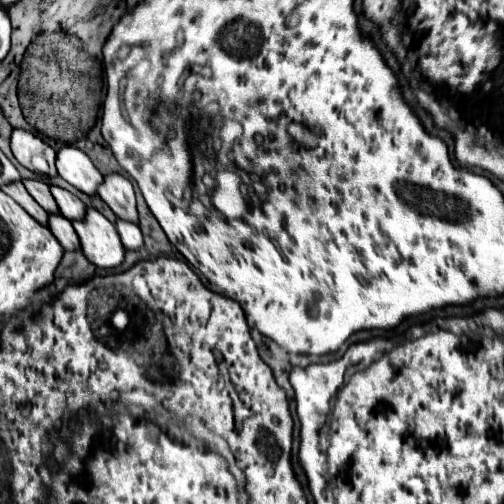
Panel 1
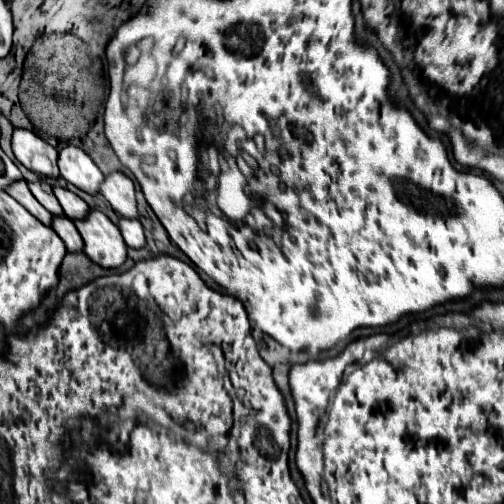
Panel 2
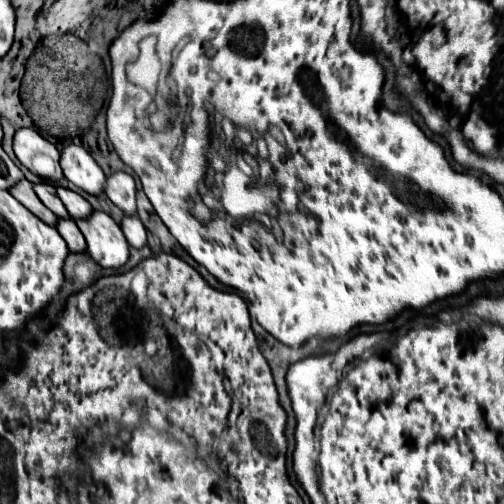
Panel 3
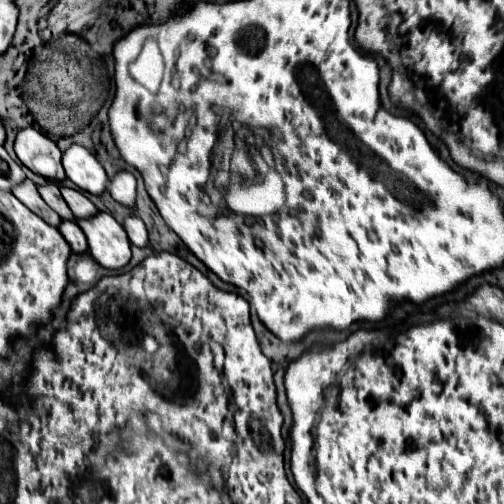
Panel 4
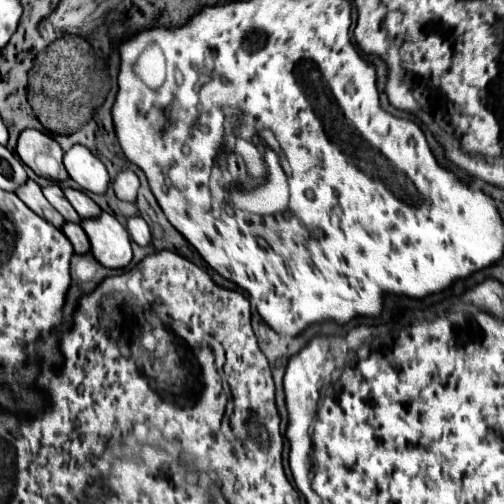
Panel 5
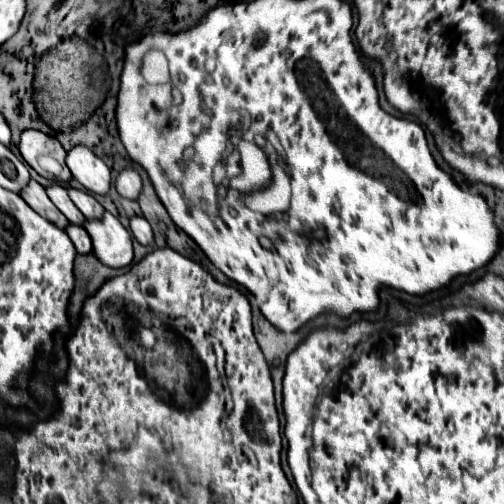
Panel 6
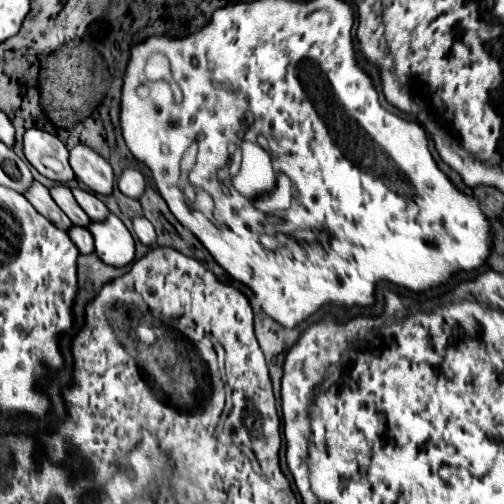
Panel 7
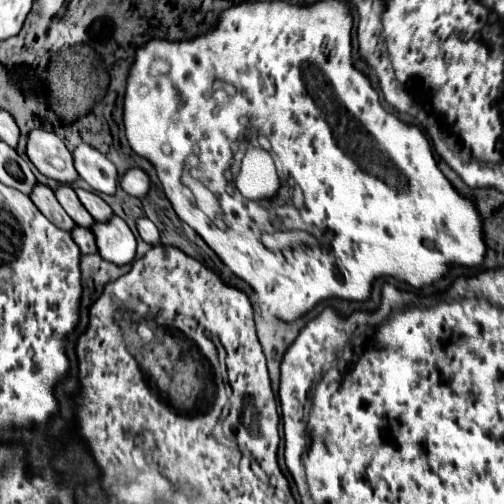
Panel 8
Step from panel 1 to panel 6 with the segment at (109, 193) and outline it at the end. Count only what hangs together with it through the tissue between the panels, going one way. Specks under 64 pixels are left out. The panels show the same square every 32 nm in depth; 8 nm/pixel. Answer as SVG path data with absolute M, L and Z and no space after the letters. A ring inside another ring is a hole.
M122 170L120 176L116 178L114 186L116 186L116 192L122 198L136 200L138 194L140 194L140 188L142 188L142 180L140 180L138 172L134 172L134 170Z

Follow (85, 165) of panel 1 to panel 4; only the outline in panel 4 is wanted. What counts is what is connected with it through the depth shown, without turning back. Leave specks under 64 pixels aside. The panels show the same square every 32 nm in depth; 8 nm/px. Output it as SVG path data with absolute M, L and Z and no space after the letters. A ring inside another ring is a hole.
M72 144L68 150L64 150L62 166L66 178L72 180L80 190L90 194L102 194L106 190L108 176L102 164L84 146Z

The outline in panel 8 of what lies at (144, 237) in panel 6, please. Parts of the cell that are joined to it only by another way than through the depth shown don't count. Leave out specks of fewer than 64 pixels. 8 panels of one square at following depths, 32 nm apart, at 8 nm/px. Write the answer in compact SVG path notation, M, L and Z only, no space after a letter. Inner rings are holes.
M138 218L138 220L136 220L136 230L138 230L140 238L142 238L146 244L150 244L150 246L154 246L154 244L160 242L160 234L158 234L156 226L154 226L148 218Z

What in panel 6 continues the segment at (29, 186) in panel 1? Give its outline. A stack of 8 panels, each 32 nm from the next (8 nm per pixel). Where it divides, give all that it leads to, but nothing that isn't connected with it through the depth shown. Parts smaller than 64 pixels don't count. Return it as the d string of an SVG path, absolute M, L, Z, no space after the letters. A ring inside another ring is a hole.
M52 184L46 188L46 196L52 200L52 204L68 218L70 224L84 224L84 216L80 214L80 210L72 204L72 200L68 198L68 192L64 186L60 184Z

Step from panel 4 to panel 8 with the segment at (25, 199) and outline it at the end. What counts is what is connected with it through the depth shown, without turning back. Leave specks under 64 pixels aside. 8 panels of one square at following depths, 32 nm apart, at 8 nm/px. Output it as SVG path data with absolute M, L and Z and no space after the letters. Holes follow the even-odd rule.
M36 184L36 188L32 188L32 192L30 192L28 196L30 196L30 200L36 204L36 208L38 208L52 224L56 224L58 228L70 232L70 230L76 226L76 224L72 222L72 218L64 212L64 208L60 208L58 200L54 198L54 194L52 194L52 190L50 190L48 186Z

